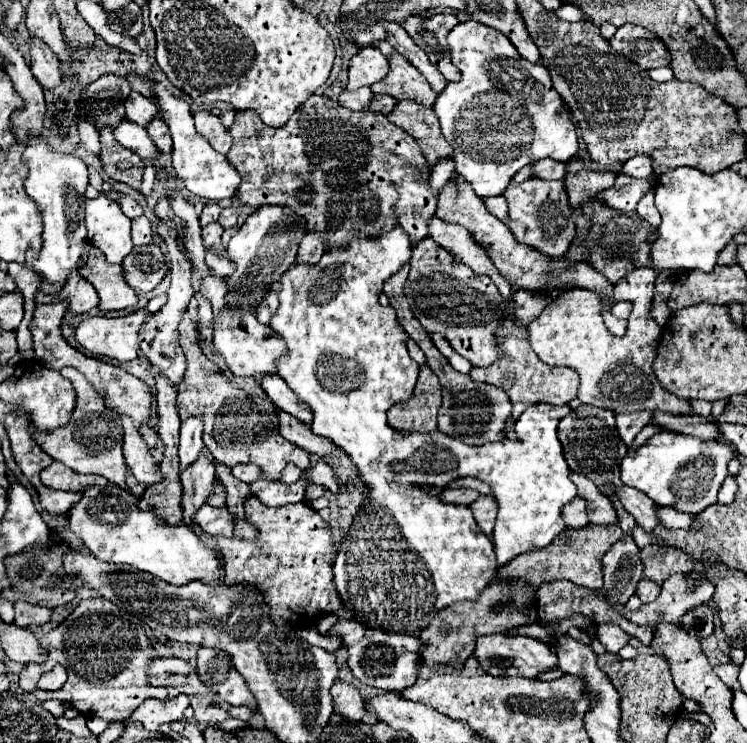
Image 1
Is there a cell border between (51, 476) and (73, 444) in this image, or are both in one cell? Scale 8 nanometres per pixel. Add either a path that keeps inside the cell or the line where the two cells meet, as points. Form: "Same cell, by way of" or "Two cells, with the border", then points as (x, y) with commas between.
Two cells, with the border (55, 460), (81, 474), (101, 475), (109, 482)

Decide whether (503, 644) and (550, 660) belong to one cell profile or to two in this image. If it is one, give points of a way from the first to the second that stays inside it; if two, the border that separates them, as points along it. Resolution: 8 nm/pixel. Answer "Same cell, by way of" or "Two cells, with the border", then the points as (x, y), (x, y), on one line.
Same cell, by way of (510, 653), (527, 657), (540, 664)

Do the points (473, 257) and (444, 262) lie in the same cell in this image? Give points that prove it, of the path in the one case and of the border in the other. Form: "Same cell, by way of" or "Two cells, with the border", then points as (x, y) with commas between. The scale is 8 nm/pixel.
Two cells, with the border (429, 236), (440, 247), (451, 251), (460, 263), (468, 265), (474, 273), (489, 275), (498, 291), (506, 299), (512, 296), (514, 289)

